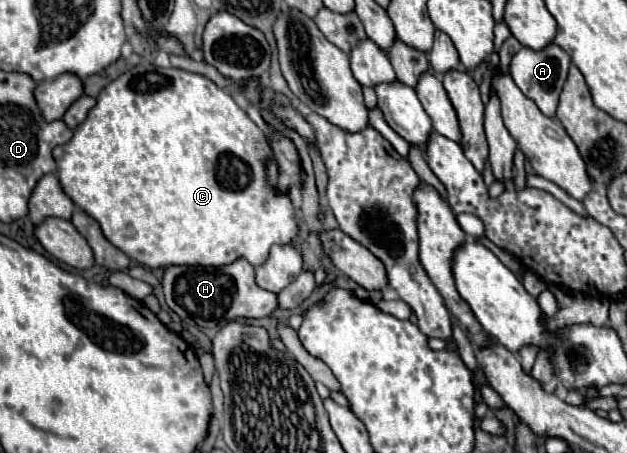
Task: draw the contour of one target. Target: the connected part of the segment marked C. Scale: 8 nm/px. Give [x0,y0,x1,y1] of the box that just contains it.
[52,63,300,269]

